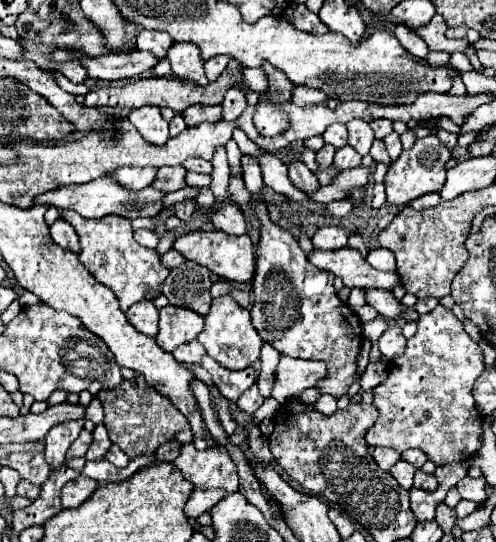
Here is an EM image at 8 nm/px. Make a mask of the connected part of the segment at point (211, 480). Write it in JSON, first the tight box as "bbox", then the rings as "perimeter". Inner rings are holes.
{"bbox":[172,444,238,518],"perimeter":[[[182,444],[178,458],[172,462],[186,480],[190,480],[194,484],[194,490],[190,494],[184,506],[184,514],[198,518],[200,514],[208,512],[220,498],[224,498],[226,494],[238,490],[238,470],[236,464],[232,462],[228,450],[224,446],[214,446],[208,450],[196,450],[196,446],[190,444]]]}

